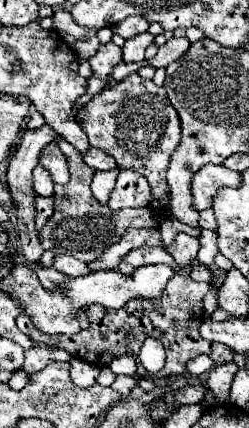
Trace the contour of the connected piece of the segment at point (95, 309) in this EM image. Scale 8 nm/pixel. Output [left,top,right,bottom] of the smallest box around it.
[17,274,233,378]

